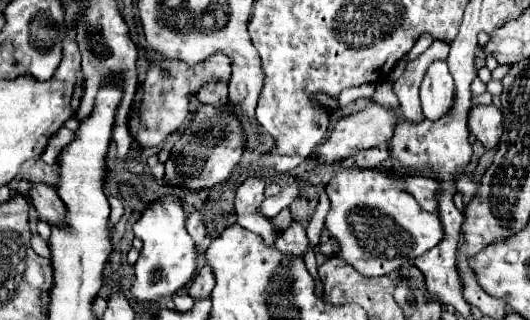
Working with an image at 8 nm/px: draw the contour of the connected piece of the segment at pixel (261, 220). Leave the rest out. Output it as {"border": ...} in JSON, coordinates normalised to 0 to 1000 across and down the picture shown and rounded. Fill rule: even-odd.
{"border":[[[485,550],[466,556],[443,619],[443,669],[447,669],[447,700],[458,706],[470,725],[481,725],[496,744],[504,769],[519,769],[519,725],[511,713],[511,694],[504,675],[492,669],[492,638],[496,638],[496,588],[500,569]]]}

